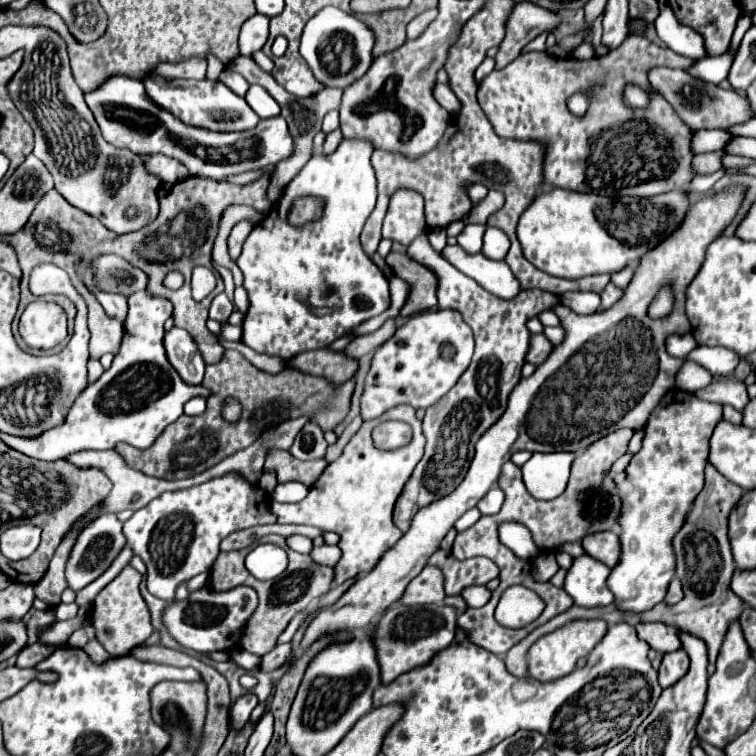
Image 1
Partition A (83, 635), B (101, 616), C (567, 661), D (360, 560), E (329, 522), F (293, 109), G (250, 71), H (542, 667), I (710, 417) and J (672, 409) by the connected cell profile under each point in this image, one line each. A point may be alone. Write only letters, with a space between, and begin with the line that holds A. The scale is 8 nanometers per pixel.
A
B
C H
D E
F G
I J

